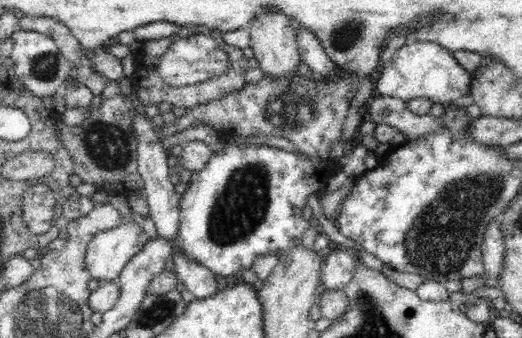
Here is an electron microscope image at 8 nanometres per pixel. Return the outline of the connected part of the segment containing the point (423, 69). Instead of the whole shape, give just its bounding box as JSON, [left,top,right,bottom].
[374,41,472,103]

